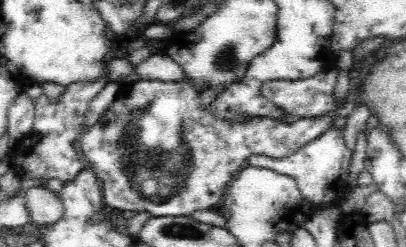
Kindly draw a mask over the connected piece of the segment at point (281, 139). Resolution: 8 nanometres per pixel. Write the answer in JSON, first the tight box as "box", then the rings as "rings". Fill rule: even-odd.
{"box":[79,66,343,217],"rings":[[[336,66],[330,67],[329,71],[321,71],[317,73],[315,77],[311,79],[297,79],[295,81],[277,81],[277,82],[268,82],[262,86],[262,94],[270,99],[273,104],[279,106],[283,109],[283,112],[287,114],[287,117],[290,117],[290,123],[279,123],[278,121],[273,121],[272,119],[267,118],[251,118],[245,123],[229,123],[228,121],[219,121],[215,119],[208,109],[200,109],[200,95],[195,93],[195,90],[184,81],[174,82],[174,81],[163,81],[159,78],[153,79],[142,79],[137,80],[133,83],[123,84],[120,87],[116,98],[108,110],[103,113],[99,121],[87,128],[87,131],[81,135],[79,143],[81,145],[81,151],[83,152],[85,158],[85,164],[89,169],[96,173],[97,179],[100,184],[102,191],[102,201],[105,206],[111,210],[121,209],[121,211],[147,211],[151,213],[153,217],[165,217],[165,216],[192,216],[193,213],[197,211],[209,211],[216,210],[216,208],[221,204],[221,201],[224,199],[228,187],[231,184],[231,181],[235,179],[237,173],[246,166],[247,160],[255,155],[259,155],[261,158],[271,158],[271,159],[282,159],[290,157],[298,149],[301,149],[303,145],[309,143],[311,140],[314,140],[321,132],[324,132],[327,128],[333,127],[330,124],[331,119],[335,117],[320,118],[327,111],[336,109],[337,106],[341,105],[343,101],[340,99],[336,103],[333,100],[333,88],[335,87],[336,77],[338,68]]]}

